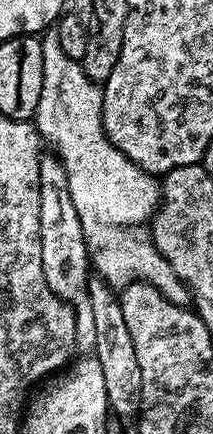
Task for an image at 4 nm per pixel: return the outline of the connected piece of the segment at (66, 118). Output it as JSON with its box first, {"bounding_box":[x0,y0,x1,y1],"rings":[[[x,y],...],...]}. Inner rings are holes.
{"bounding_box":[35,30,191,304],"rings":[[[46,30],[40,40],[43,49],[43,93],[39,97],[35,126],[46,144],[53,143],[52,150],[67,173],[67,189],[71,189],[71,202],[75,205],[75,213],[79,213],[79,225],[83,225],[83,237],[89,250],[92,270],[114,289],[132,283],[146,283],[155,285],[155,289],[159,289],[159,293],[163,293],[167,301],[188,304],[191,299],[188,287],[181,282],[175,269],[167,265],[167,261],[153,244],[150,223],[157,211],[157,204],[161,202],[158,180],[139,169],[139,165],[135,165],[111,145],[101,124],[102,88],[89,80],[78,60],[63,53],[56,30]]]}

